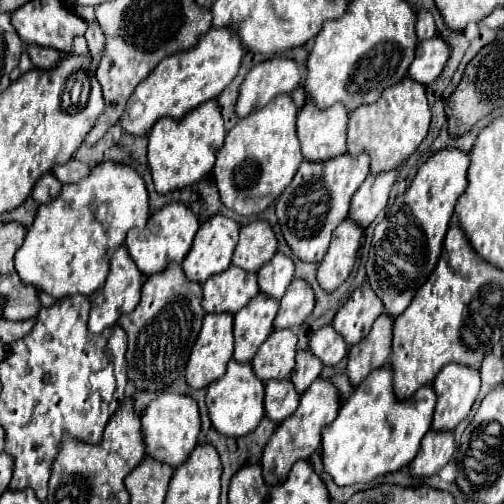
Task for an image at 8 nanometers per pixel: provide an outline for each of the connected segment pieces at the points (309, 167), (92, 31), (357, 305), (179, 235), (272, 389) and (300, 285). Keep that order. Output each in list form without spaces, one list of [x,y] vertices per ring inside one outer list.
[[[359,153],[357,157],[339,155],[337,159],[313,163],[303,161],[293,181],[285,193],[277,199],[277,217],[283,231],[283,237],[291,251],[307,263],[321,263],[335,227],[349,217],[351,197],[365,181],[369,173],[369,153]]]
[[[87,21],[87,31],[85,31],[85,39],[87,39],[87,45],[89,45],[89,53],[93,57],[93,65],[97,65],[99,61],[99,55],[101,55],[101,49],[103,49],[103,43],[105,43],[105,37],[99,29],[99,25],[95,21]]]
[[[365,283],[363,287],[355,289],[347,299],[347,303],[337,311],[333,319],[333,327],[351,347],[369,333],[373,321],[381,313],[383,313],[381,299],[377,299],[373,289],[369,289],[369,285]]]
[[[169,203],[163,209],[155,211],[143,229],[131,229],[127,233],[125,247],[127,247],[129,255],[133,257],[135,265],[139,267],[139,271],[143,275],[153,275],[153,273],[163,271],[169,261],[181,263],[185,259],[185,255],[191,249],[197,229],[199,229],[199,221],[189,207],[185,207],[181,203]]]
[[[273,379],[265,383],[265,417],[269,417],[275,423],[281,423],[295,413],[297,405],[299,393],[293,389],[291,379]]]
[[[293,279],[281,299],[281,307],[275,317],[275,329],[299,327],[311,315],[313,307],[315,307],[313,289],[309,289],[305,281]]]

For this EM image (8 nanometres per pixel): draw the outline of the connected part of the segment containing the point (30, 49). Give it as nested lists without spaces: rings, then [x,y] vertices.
[[[27,45],[27,53],[31,57],[31,63],[39,69],[51,69],[61,57],[59,51],[49,47],[39,47],[39,45]]]

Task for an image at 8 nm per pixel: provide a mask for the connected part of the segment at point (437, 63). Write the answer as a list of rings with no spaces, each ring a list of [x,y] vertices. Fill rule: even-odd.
[[[433,37],[429,41],[421,41],[415,51],[415,59],[409,67],[409,75],[421,85],[433,83],[451,57],[449,45],[441,37]]]

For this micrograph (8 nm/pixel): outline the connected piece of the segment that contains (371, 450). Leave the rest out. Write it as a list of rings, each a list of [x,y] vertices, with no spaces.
[[[379,367],[355,387],[353,395],[339,409],[337,419],[323,429],[323,467],[337,485],[369,483],[385,473],[399,471],[417,455],[419,441],[431,429],[435,393],[431,385],[417,391],[417,399],[399,401],[393,393],[391,367]]]

